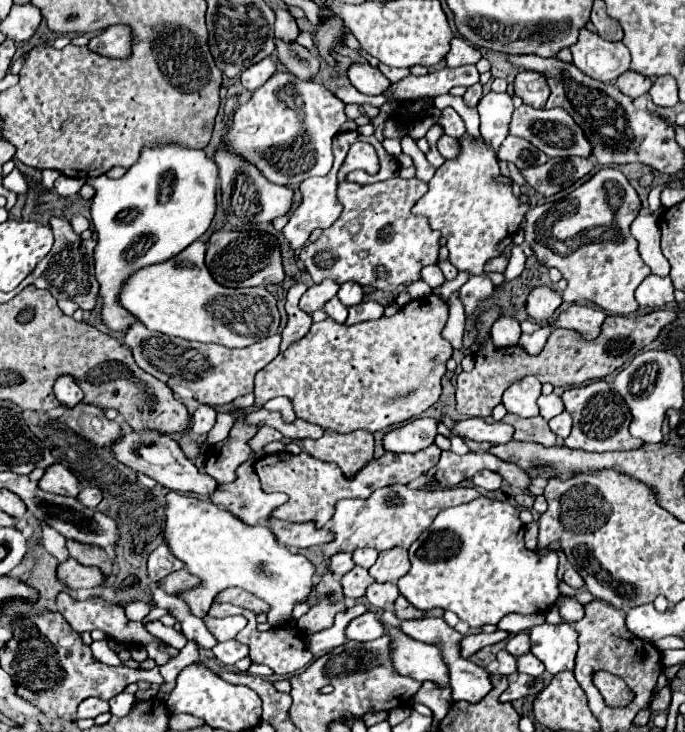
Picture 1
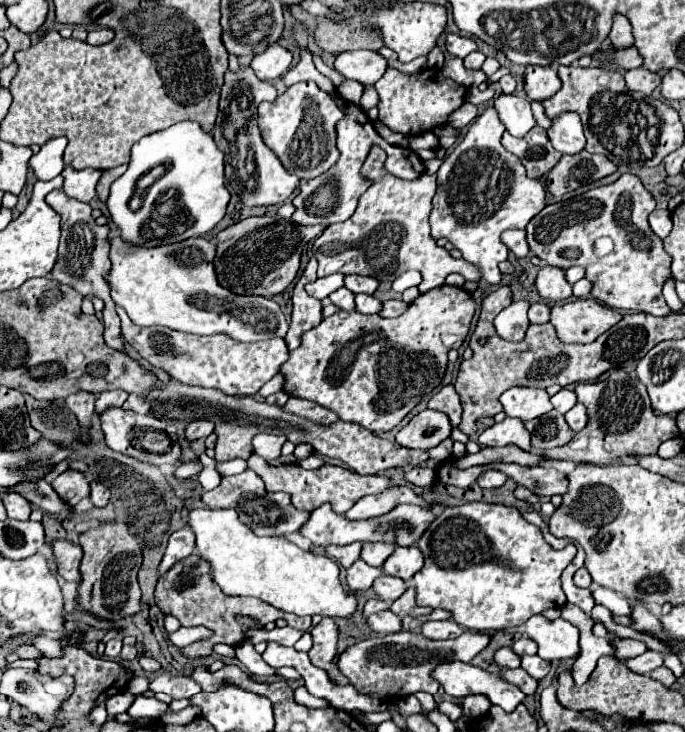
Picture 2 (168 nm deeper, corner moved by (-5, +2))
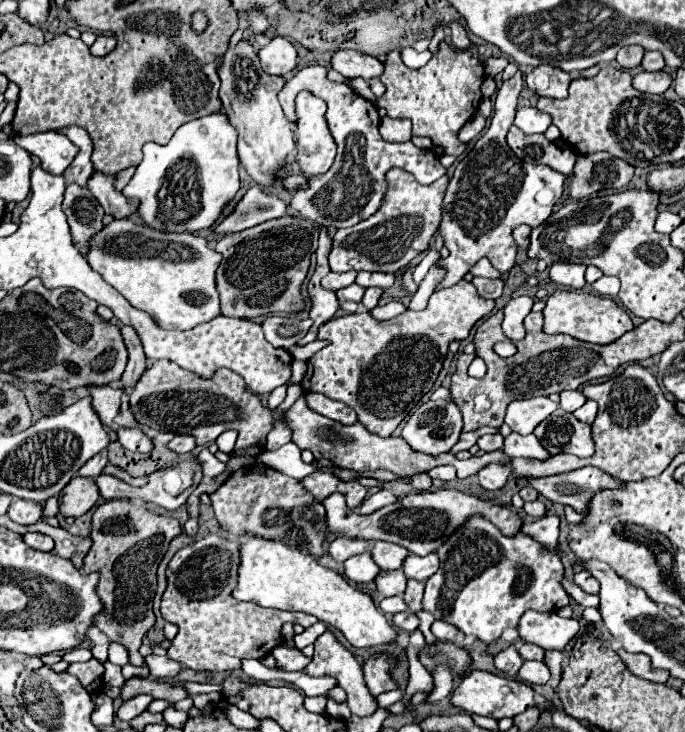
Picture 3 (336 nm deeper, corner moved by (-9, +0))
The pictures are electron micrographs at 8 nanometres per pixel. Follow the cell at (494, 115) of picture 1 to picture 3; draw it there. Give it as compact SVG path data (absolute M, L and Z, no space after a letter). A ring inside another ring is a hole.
M519 108L515 116L515 124L525 134L545 134L545 130L553 124L553 118L537 108Z

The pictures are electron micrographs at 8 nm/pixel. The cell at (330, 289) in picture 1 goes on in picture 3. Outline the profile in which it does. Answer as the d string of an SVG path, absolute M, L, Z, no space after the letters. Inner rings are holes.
M351 270L351 272L329 272L325 278L323 278L323 286L327 290L339 290L343 286L349 286L353 284L357 278L357 272Z

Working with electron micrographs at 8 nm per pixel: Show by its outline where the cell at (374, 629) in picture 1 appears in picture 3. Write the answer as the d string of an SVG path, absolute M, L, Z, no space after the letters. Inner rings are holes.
M399 612L393 616L393 624L399 628L399 630L405 630L405 632L415 632L419 628L419 618L413 614L413 612Z

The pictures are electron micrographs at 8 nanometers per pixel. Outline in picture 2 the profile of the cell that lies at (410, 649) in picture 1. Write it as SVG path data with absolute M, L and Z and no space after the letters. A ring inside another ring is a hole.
M457 660L435 666L431 676L451 698L463 698L467 694L485 694L491 704L497 704L507 712L515 710L515 706L525 698L525 694L517 686L477 666L463 664Z

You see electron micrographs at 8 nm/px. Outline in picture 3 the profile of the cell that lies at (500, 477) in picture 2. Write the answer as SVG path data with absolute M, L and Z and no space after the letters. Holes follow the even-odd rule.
M487 464L485 468L479 470L477 478L485 490L499 490L505 486L509 474L511 474L509 464Z

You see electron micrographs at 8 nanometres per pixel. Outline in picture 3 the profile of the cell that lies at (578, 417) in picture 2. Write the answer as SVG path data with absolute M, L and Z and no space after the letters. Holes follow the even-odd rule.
M587 400L587 402L585 402L585 404L575 412L577 420L587 422L587 424L593 424L595 414L597 414L597 402L595 402L595 400Z

